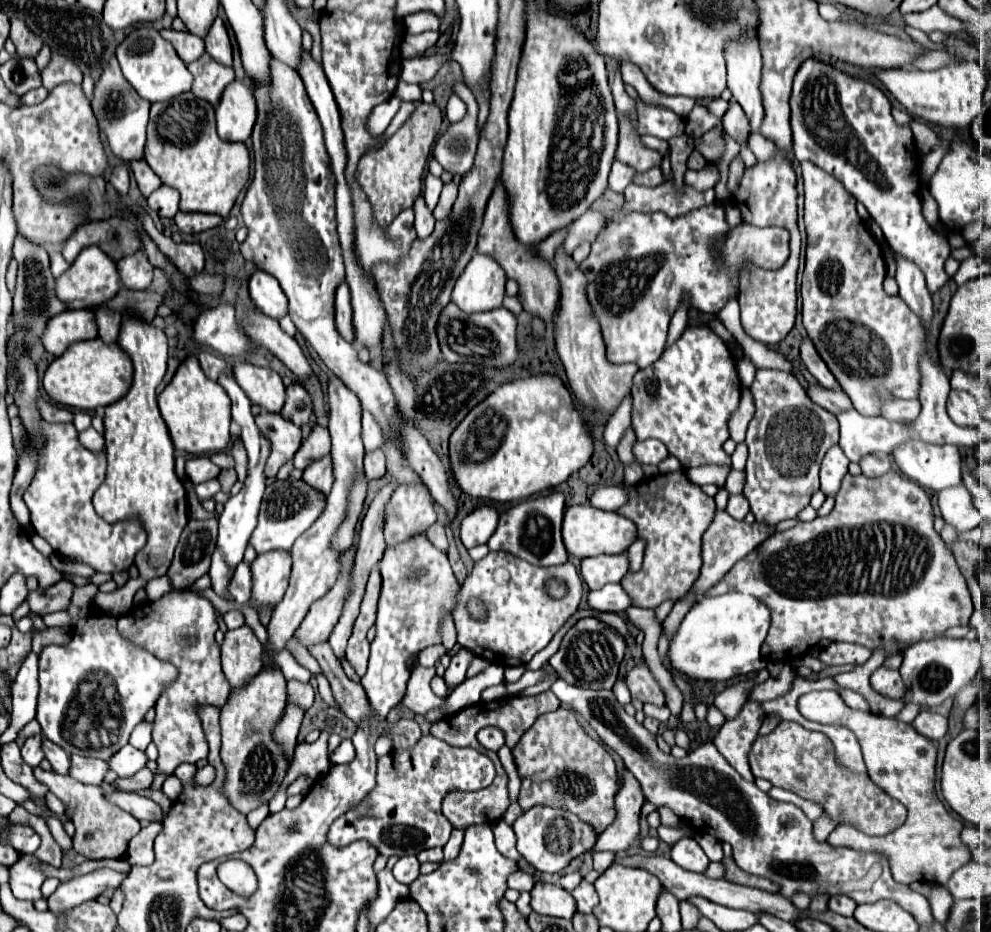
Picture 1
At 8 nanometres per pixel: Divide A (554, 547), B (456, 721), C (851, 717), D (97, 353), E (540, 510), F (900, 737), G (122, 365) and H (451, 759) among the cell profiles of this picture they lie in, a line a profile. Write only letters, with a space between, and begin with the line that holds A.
A E
B
C F
D G
H

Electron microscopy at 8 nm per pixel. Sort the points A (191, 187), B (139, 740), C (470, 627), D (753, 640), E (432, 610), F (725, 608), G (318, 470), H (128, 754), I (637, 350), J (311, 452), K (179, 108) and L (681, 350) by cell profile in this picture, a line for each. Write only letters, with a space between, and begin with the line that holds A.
A K
B
C
D F
E
G
H
I
J
L

